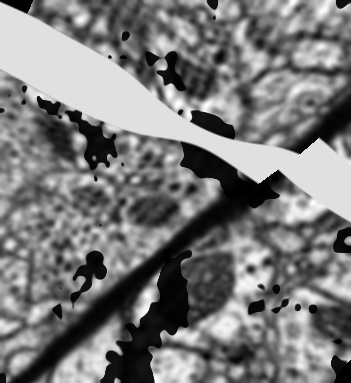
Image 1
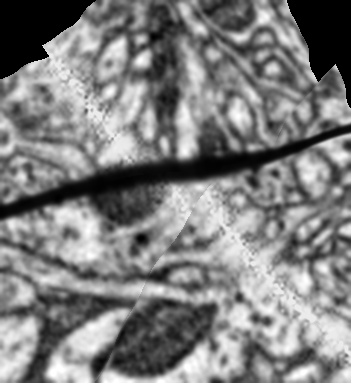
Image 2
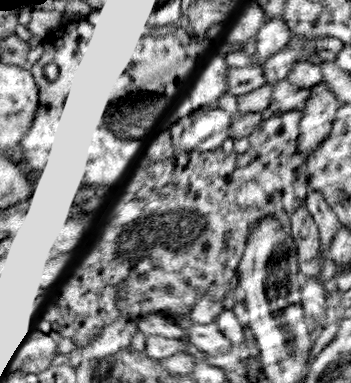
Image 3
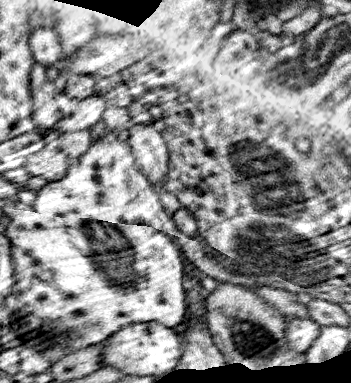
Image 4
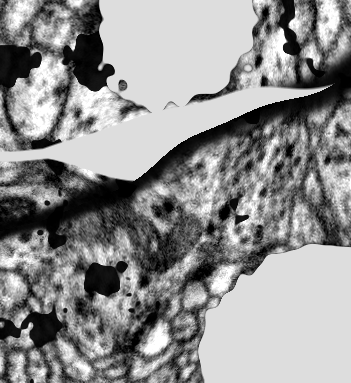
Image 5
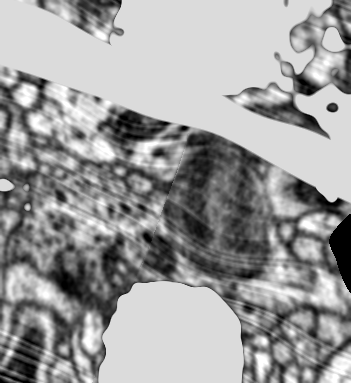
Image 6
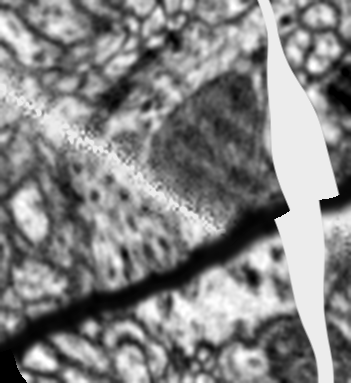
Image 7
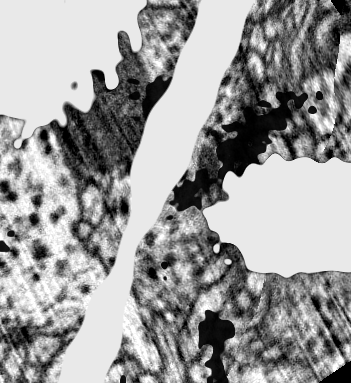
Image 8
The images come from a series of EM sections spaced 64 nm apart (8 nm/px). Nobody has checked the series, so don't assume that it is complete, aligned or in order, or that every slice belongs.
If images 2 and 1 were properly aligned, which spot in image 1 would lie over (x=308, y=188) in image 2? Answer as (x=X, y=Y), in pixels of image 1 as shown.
(x=335, y=72)

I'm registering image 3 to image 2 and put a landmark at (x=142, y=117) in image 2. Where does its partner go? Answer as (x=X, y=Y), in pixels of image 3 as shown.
(x=225, y=328)

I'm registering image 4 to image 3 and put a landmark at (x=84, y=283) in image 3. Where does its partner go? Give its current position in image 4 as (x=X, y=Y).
(x=335, y=238)

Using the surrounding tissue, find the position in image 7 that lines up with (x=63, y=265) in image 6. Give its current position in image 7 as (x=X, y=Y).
(x=61, y=199)

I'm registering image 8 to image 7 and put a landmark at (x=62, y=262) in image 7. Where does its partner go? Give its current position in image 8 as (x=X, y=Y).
(x=229, y=305)

